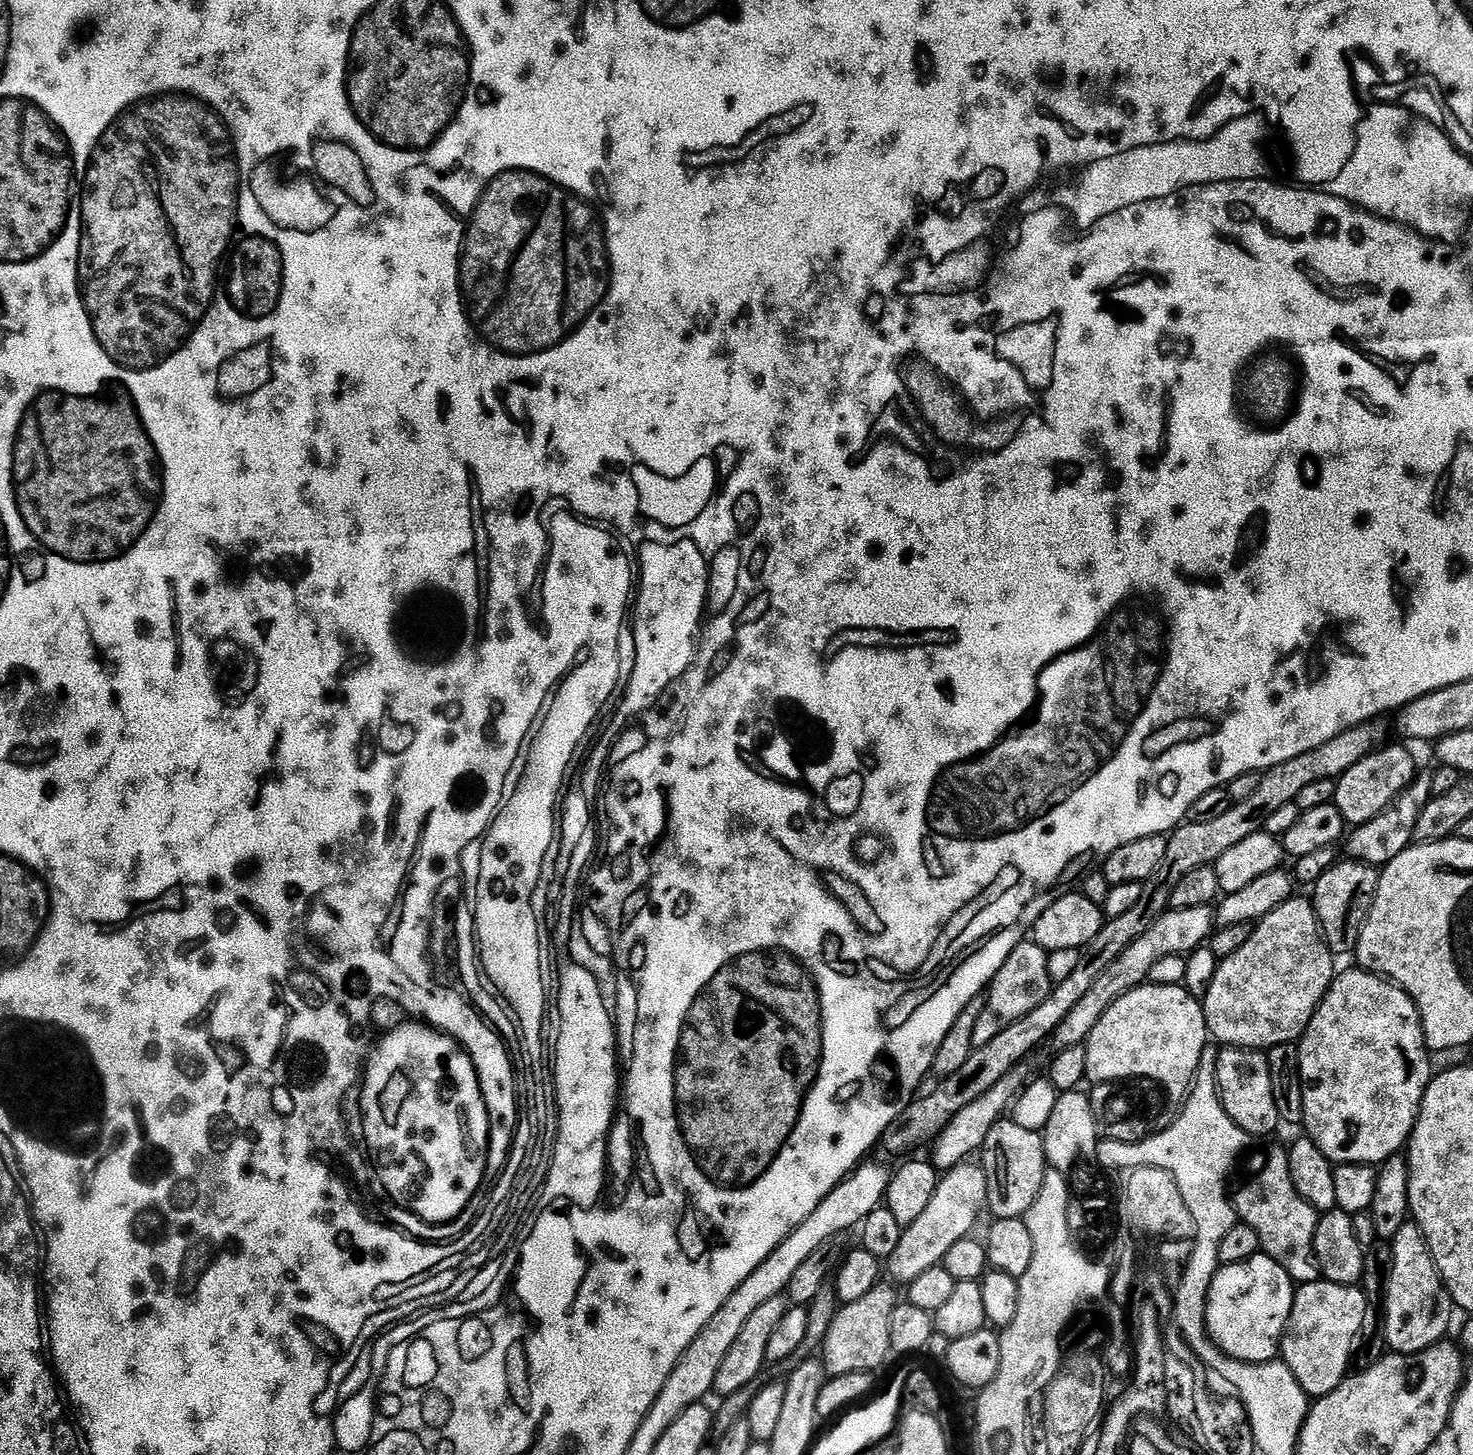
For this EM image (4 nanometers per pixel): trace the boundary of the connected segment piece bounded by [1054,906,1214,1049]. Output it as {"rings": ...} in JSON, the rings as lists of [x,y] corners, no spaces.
{"rings":[[[1194,906],[1190,910],[1172,908],[1163,912],[1154,922],[1154,926],[1150,926],[1150,930],[1142,934],[1142,938],[1126,946],[1126,950],[1122,950],[1122,954],[1118,954],[1116,961],[1100,975],[1098,982],[1094,982],[1094,986],[1090,986],[1090,990],[1082,994],[1082,1002],[1078,1002],[1078,1006],[1074,1006],[1074,1010],[1070,1010],[1070,1014],[1066,1014],[1064,1021],[1056,1028],[1055,1047],[1061,1049],[1084,1044],[1094,1030],[1094,1026],[1098,1026],[1102,1014],[1106,1014],[1106,1010],[1110,1010],[1110,1006],[1114,1006],[1118,998],[1141,987],[1147,981],[1150,966],[1154,966],[1158,958],[1187,956],[1188,953],[1195,952],[1201,947],[1211,937],[1213,931],[1214,912],[1209,906]]]}

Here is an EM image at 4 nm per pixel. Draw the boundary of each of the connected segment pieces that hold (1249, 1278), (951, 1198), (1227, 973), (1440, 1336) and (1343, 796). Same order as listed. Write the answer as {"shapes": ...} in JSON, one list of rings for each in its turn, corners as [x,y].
{"shapes":[[[[1265,1254],[1250,1258],[1246,1262],[1226,1264],[1217,1267],[1212,1285],[1208,1291],[1208,1305],[1204,1315],[1204,1323],[1208,1325],[1208,1335],[1213,1344],[1233,1360],[1241,1360],[1243,1364],[1262,1364],[1275,1361],[1280,1356],[1280,1340],[1290,1318],[1290,1310],[1294,1306],[1297,1285],[1291,1276],[1274,1258]]],[[[965,1162],[954,1166],[951,1170],[940,1176],[938,1186],[934,1190],[934,1198],[930,1198],[930,1206],[922,1210],[922,1215],[914,1218],[914,1222],[907,1225],[901,1234],[901,1241],[898,1248],[894,1250],[891,1257],[886,1260],[886,1268],[892,1271],[893,1281],[901,1280],[904,1286],[911,1284],[918,1274],[926,1274],[926,1270],[937,1267],[943,1261],[948,1250],[959,1240],[964,1240],[970,1236],[971,1228],[975,1226],[976,1219],[980,1216],[980,1211],[985,1211],[988,1203],[988,1179],[983,1167],[976,1162]]],[[[1311,899],[1287,900],[1258,921],[1250,934],[1250,942],[1246,942],[1242,950],[1237,950],[1230,954],[1230,958],[1217,963],[1214,982],[1210,982],[1210,990],[1206,990],[1202,997],[1209,1037],[1213,1041],[1221,1040],[1219,1043],[1224,1046],[1253,1050],[1267,1050],[1279,1044],[1299,1041],[1310,1026],[1310,1018],[1314,1018],[1317,1006],[1338,975],[1335,963],[1337,961],[1320,931]]],[[[1415,1222],[1404,1224],[1391,1240],[1392,1269],[1388,1275],[1384,1303],[1384,1332],[1393,1353],[1411,1354],[1421,1352],[1441,1343],[1452,1324],[1454,1305],[1452,1295],[1444,1286],[1432,1251],[1426,1238]]],[[[1385,746],[1371,752],[1358,766],[1350,766],[1346,774],[1342,774],[1336,781],[1336,799],[1334,801],[1336,809],[1340,811],[1345,825],[1359,826],[1370,822],[1386,806],[1390,806],[1398,798],[1402,790],[1406,790],[1412,785],[1412,780],[1418,774],[1416,760],[1404,748],[1392,748]]]]}

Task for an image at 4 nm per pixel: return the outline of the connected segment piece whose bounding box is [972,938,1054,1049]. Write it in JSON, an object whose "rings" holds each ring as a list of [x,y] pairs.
{"rings":[[[1026,938],[1006,958],[1002,970],[998,970],[996,977],[986,989],[984,1009],[978,1014],[978,1022],[974,1026],[973,1049],[986,1046],[995,1036],[1002,1034],[1006,1026],[1014,1026],[1018,1018],[1030,1014],[1030,1010],[1038,1010],[1042,1002],[1052,993],[1053,982],[1048,973],[1048,953],[1042,946],[1038,946],[1031,939]]]}

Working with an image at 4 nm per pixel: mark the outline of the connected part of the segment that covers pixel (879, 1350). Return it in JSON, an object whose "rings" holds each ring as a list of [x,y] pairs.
{"rings":[[[888,1282],[876,1284],[858,1302],[843,1305],[830,1322],[822,1345],[822,1363],[829,1377],[851,1372],[875,1373],[893,1355],[890,1346],[890,1317],[898,1303],[896,1292]]]}

